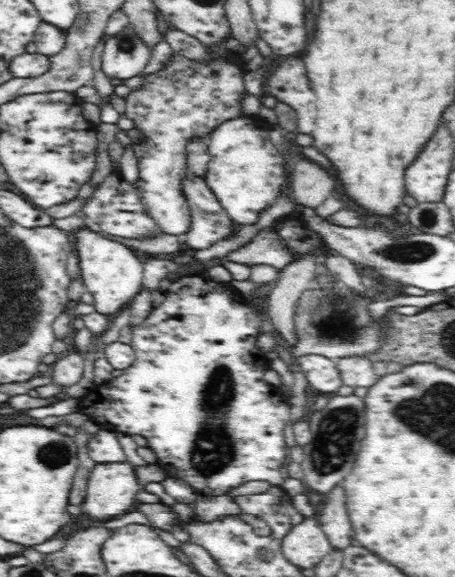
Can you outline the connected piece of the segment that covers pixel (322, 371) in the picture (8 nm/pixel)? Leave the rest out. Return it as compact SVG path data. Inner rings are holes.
M316 354L296 358L300 362L300 369L306 376L308 384L318 392L327 395L343 387L340 372L332 359Z

